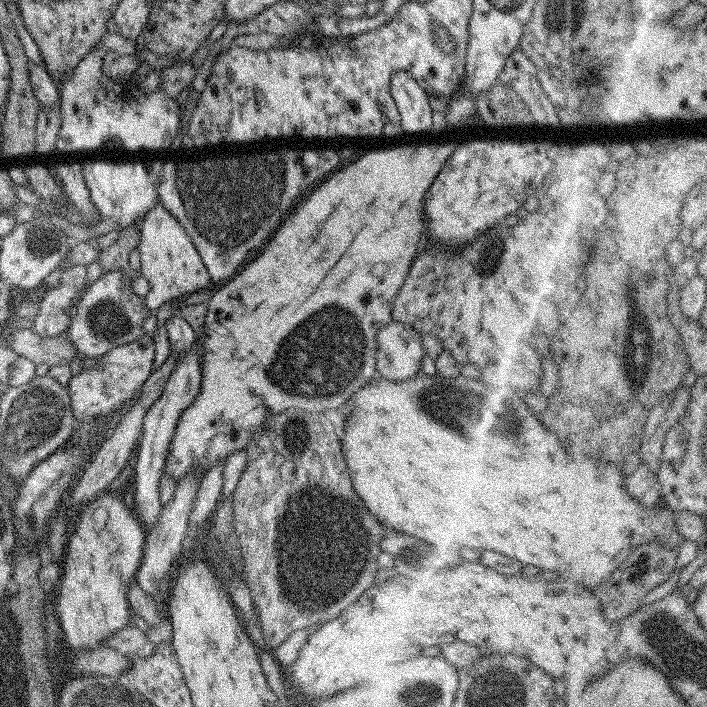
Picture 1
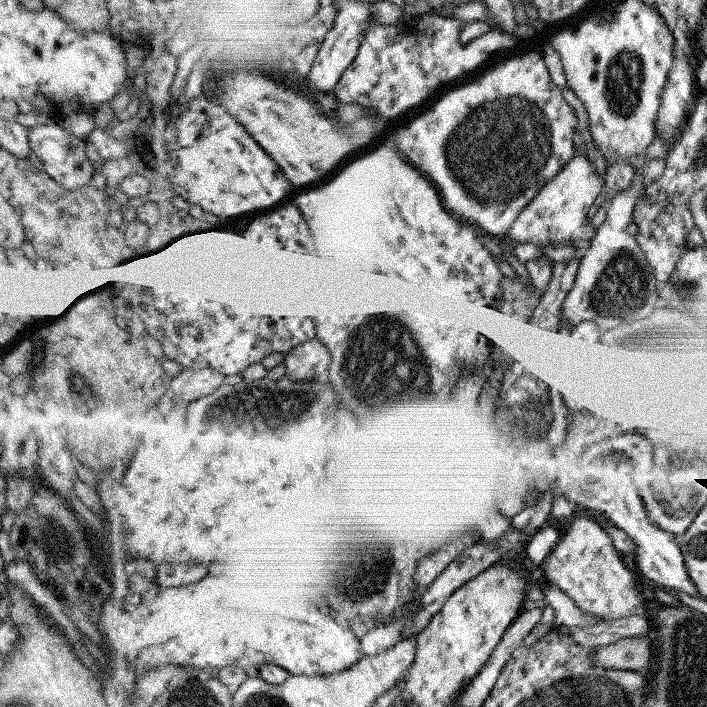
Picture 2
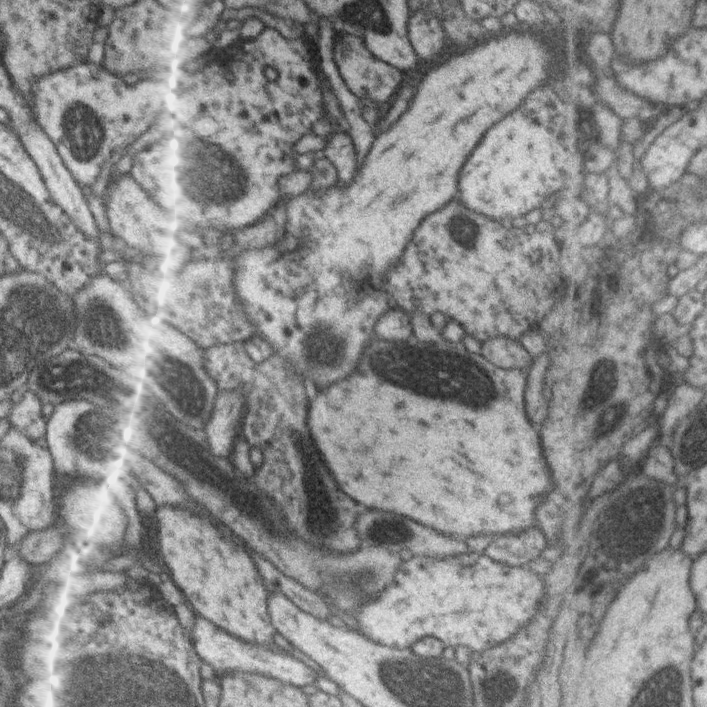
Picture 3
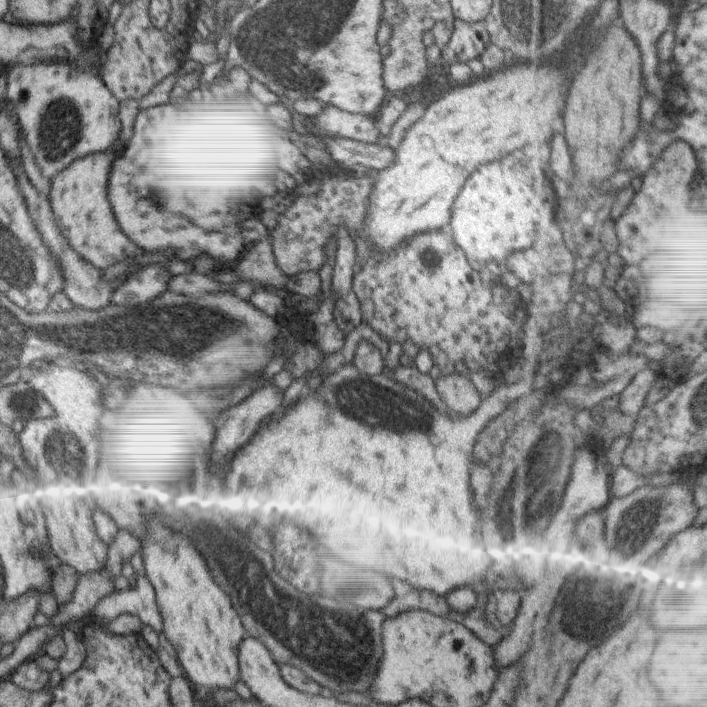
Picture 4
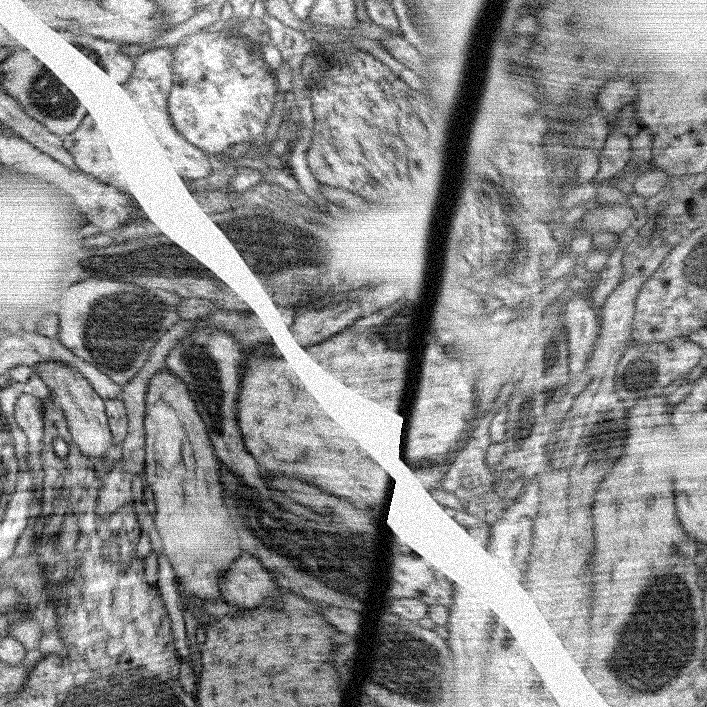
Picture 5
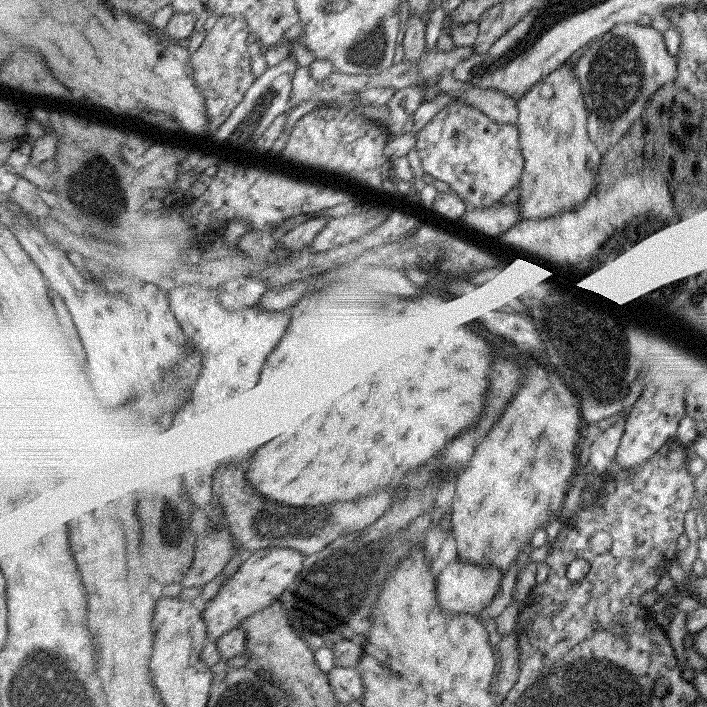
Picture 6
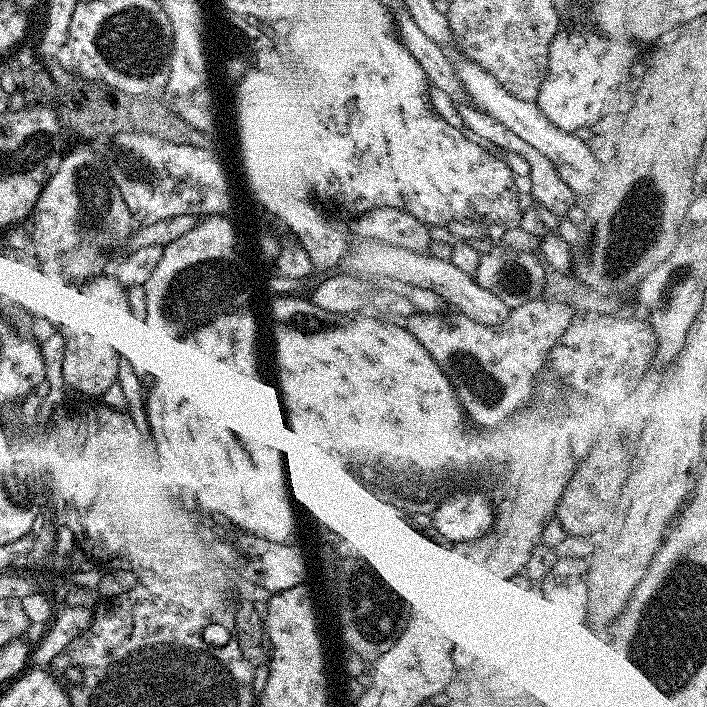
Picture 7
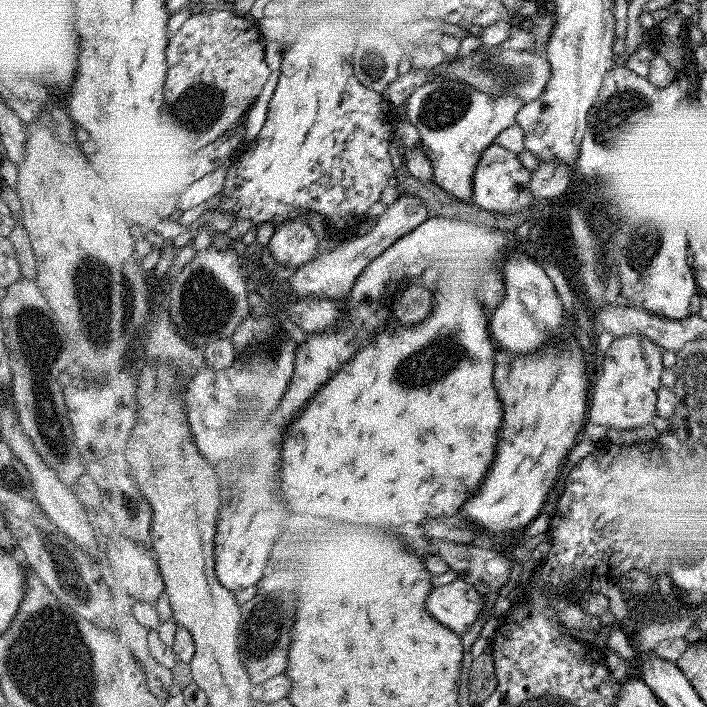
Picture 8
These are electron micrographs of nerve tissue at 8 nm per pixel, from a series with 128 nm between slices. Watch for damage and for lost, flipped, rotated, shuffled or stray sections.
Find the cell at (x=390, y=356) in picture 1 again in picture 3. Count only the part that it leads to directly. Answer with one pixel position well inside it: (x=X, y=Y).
(x=394, y=326)

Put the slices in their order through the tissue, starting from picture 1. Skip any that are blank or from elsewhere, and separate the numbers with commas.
1, 2, 3, 4, 5, 6, 7, 8

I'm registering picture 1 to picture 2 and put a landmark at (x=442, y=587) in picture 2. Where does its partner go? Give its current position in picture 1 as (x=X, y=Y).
(x=233, y=573)

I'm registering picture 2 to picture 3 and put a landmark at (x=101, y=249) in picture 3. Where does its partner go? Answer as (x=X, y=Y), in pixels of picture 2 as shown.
(x=612, y=216)

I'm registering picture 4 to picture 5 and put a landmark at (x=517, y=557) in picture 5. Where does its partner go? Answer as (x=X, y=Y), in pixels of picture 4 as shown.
(x=505, y=685)

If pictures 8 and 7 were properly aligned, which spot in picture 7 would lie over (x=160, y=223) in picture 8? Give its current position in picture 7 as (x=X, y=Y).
(x=553, y=184)

